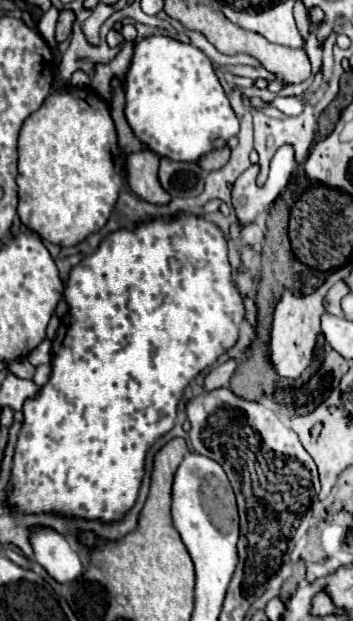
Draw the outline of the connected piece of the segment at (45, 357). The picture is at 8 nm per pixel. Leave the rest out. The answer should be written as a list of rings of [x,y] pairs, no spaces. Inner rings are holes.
[[[45,339],[41,345],[37,345],[37,349],[33,349],[33,353],[27,357],[35,367],[49,363],[51,361],[51,341]]]

